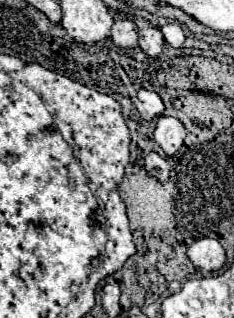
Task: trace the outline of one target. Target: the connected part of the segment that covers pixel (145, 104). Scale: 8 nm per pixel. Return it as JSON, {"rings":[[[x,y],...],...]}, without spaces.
{"rings":[[[141,88],[139,94],[137,94],[137,98],[139,98],[139,100],[137,100],[137,110],[139,110],[139,114],[141,114],[143,120],[151,120],[151,118],[163,114],[165,104],[163,104],[161,96],[159,96],[155,90],[145,90],[145,88]]]}

